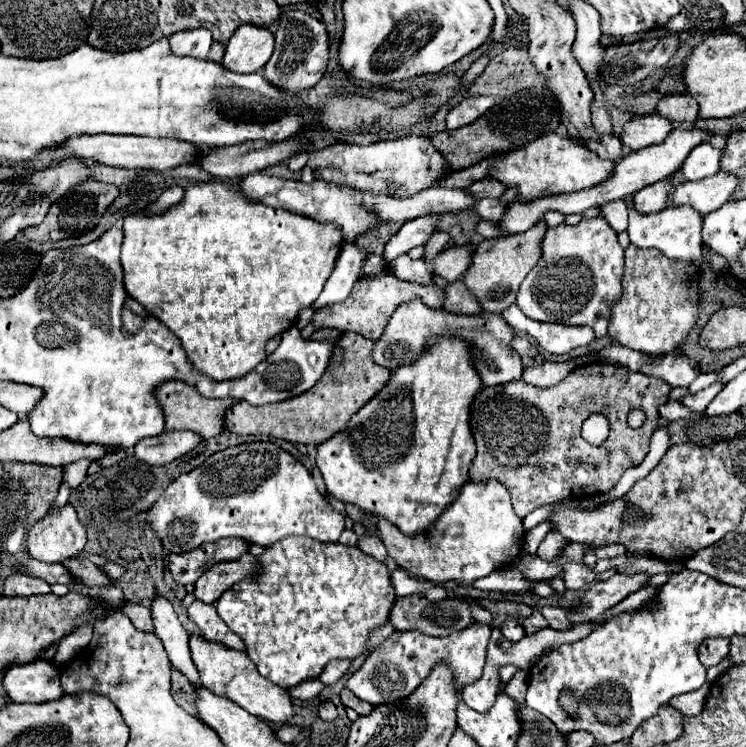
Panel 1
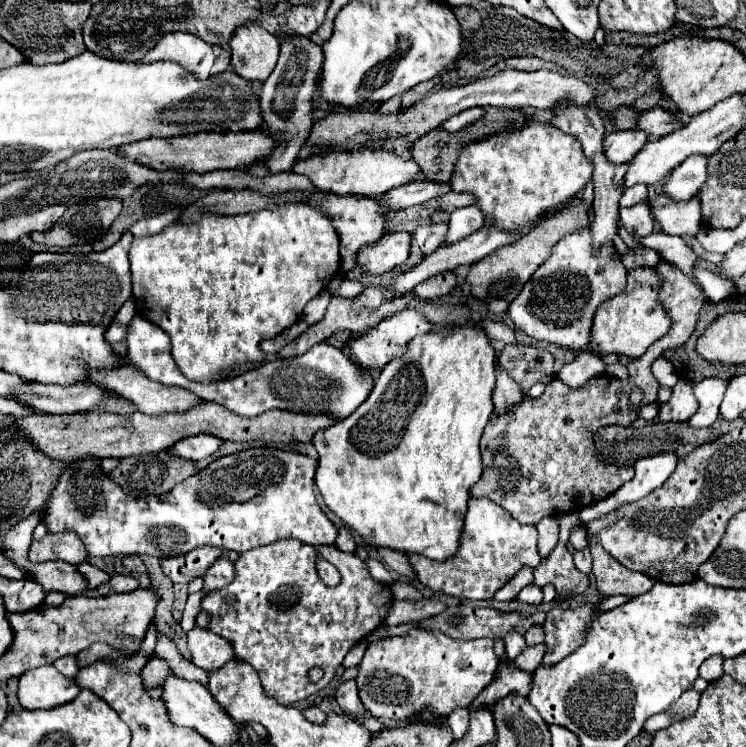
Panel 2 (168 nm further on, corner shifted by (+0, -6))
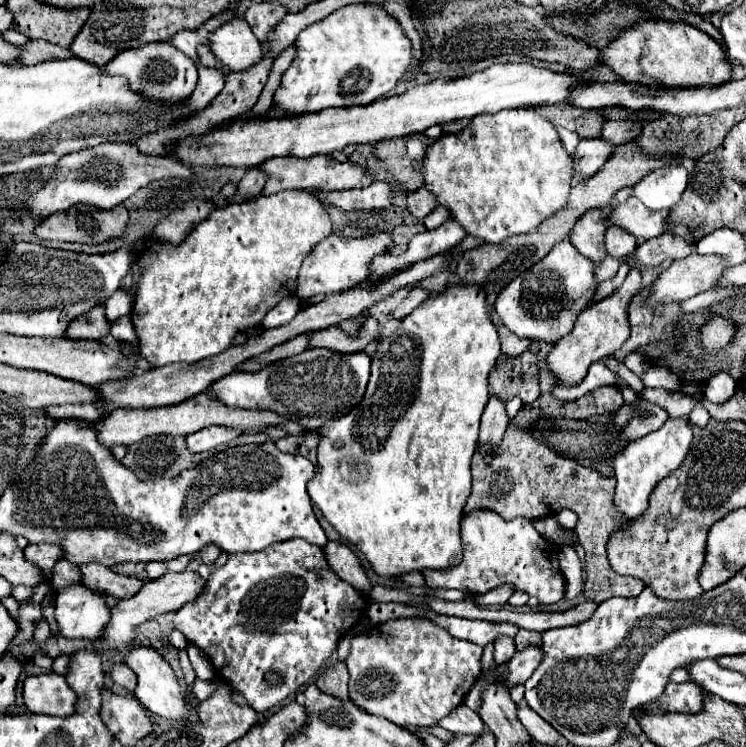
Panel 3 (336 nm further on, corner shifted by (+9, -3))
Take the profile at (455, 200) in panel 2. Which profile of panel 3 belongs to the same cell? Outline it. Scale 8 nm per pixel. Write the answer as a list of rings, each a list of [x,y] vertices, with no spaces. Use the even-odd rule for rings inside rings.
[[[419,188],[415,192],[409,192],[409,196],[407,196],[407,210],[415,218],[419,218],[419,220],[423,220],[437,206],[439,206],[439,202],[435,202],[435,198],[425,192],[425,188]]]

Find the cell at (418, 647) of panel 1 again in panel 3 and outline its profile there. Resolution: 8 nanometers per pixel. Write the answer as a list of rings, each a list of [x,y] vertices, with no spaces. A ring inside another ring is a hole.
[[[401,618],[379,624],[367,634],[357,634],[351,644],[351,654],[345,660],[349,668],[349,696],[357,708],[383,716],[403,728],[435,726],[443,716],[457,708],[481,674],[483,648],[469,640],[459,640],[431,620]]]

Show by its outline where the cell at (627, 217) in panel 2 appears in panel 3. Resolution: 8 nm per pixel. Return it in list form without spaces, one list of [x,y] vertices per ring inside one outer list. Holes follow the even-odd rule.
[[[607,228],[605,246],[613,258],[623,260],[637,248],[637,240],[629,232],[623,232],[623,228]]]

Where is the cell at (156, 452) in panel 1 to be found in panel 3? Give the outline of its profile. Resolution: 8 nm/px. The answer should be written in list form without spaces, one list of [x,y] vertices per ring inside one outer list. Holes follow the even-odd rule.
[[[209,426],[209,428],[203,428],[195,434],[189,434],[187,436],[187,448],[191,452],[207,452],[207,450],[213,450],[233,438],[237,438],[241,432],[239,430],[233,430],[233,428],[225,428],[225,426]]]

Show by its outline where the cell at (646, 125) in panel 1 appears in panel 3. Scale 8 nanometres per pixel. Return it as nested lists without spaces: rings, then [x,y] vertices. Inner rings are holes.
[[[583,138],[573,154],[575,176],[585,180],[593,176],[615,152],[615,144],[607,144],[603,138]]]

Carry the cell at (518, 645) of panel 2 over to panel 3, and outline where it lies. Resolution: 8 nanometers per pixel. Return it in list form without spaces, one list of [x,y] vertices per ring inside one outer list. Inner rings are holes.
[[[497,636],[495,638],[495,662],[503,664],[509,662],[511,656],[515,654],[515,642],[509,636]]]

